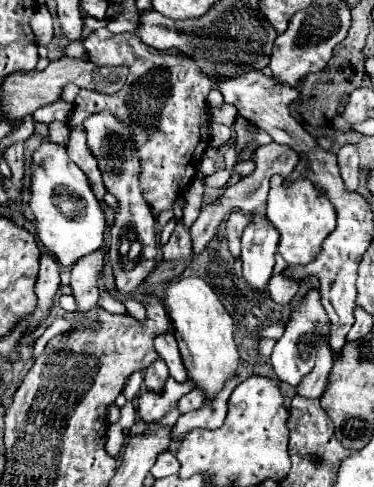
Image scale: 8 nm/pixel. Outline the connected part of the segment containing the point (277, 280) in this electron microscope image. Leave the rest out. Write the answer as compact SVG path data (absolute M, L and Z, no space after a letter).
M274 274L268 282L268 290L270 290L270 298L276 302L276 304L288 304L296 292L298 292L298 286L300 286L300 280L294 280L290 276L284 276L284 274Z

